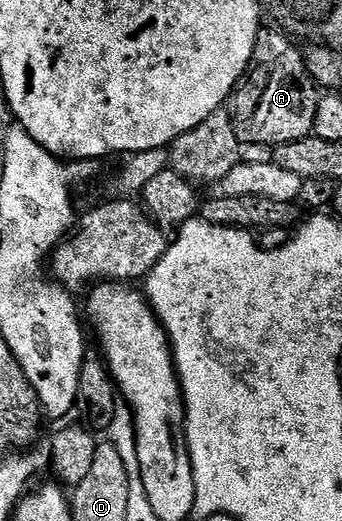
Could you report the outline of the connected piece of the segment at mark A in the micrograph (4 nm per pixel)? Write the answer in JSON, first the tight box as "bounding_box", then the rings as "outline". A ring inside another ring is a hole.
{"bounding_box":[225,29,321,148],"outline":[[[260,29],[251,63],[231,91],[225,109],[231,117],[233,132],[237,132],[239,143],[274,148],[312,137],[321,94],[307,70],[304,51],[299,51],[284,31],[270,29]]]}

